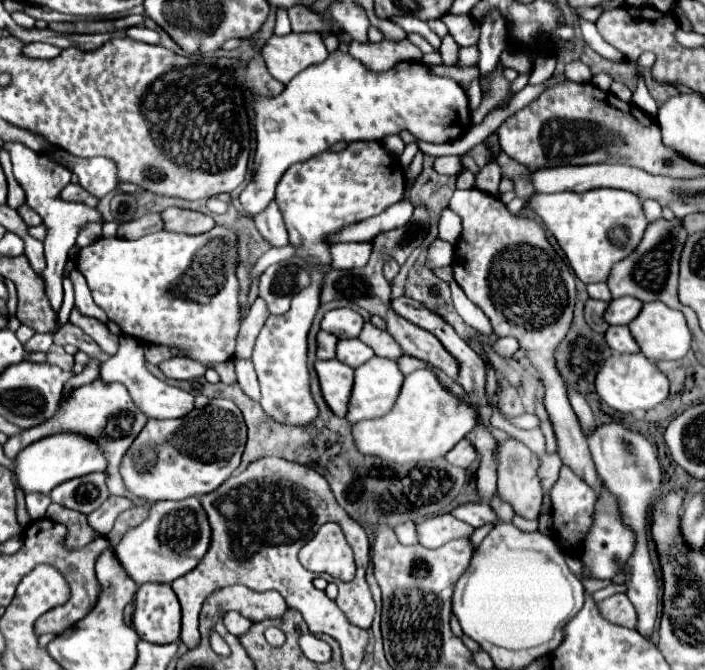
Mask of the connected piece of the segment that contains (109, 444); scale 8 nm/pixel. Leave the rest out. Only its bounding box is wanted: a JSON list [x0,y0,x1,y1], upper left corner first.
[3,380,149,504]

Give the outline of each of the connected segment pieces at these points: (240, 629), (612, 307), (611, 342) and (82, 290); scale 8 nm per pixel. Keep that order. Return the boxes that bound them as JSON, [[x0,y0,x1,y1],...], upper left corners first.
[[223,612,251,636],[603,296,641,324],[605,326,639,354],[69,270,107,322]]

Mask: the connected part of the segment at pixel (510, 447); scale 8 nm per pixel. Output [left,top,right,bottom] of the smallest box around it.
[497,438,541,520]

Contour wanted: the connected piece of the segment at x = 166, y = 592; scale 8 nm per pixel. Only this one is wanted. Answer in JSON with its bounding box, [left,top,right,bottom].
[133,584,181,644]

